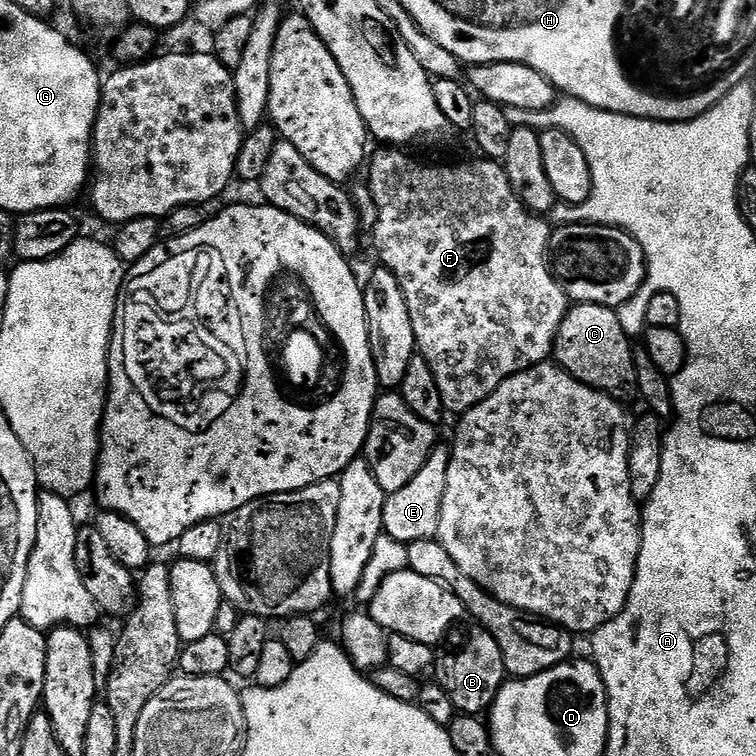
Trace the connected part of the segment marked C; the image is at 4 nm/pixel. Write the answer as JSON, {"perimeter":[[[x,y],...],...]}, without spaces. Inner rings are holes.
{"perimeter":[[[573,303],[556,335],[555,363],[576,380],[628,402],[637,395],[633,341],[622,330],[615,311],[597,304]]]}

